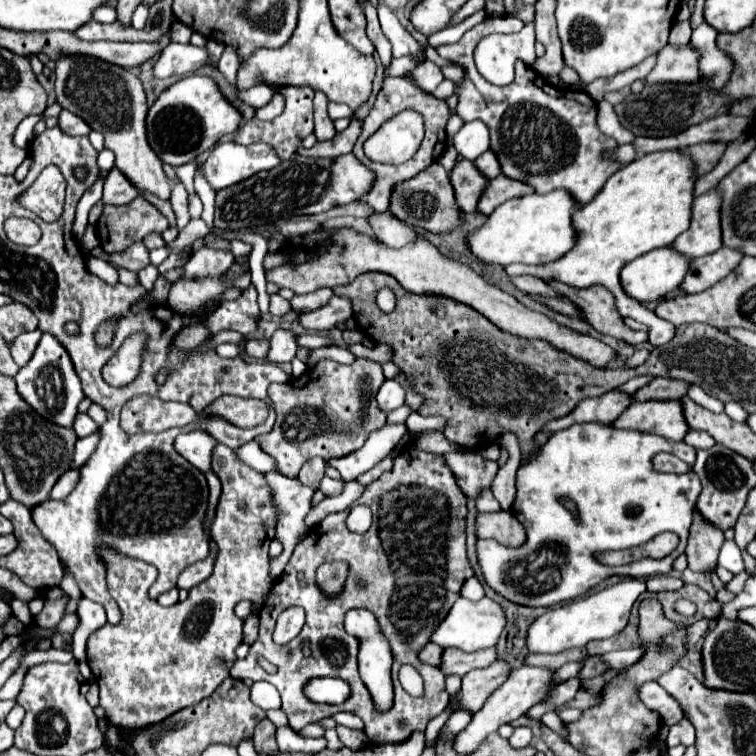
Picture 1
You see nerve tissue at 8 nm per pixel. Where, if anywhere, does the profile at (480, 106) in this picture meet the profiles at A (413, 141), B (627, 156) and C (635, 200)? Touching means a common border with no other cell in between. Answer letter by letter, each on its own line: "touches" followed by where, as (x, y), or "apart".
A: apart
B: touches (614, 156)
C: touches (602, 187)

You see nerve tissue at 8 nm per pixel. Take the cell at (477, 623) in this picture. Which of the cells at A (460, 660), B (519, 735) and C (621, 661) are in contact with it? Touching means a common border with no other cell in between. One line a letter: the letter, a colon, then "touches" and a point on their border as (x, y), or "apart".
A: touches (469, 651)
B: apart
C: apart

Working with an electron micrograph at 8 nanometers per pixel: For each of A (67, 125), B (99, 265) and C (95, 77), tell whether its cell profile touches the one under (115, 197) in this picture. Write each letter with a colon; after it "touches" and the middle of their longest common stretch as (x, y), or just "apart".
A: apart
B: apart
C: touches (128, 178)

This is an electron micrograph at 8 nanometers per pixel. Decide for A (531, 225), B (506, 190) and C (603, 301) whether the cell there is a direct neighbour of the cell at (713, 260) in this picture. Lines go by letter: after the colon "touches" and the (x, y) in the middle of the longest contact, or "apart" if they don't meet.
A: apart
B: apart
C: apart

